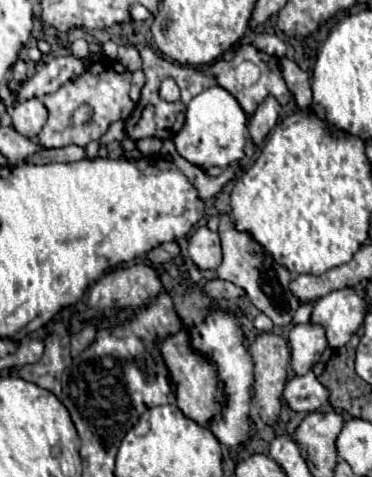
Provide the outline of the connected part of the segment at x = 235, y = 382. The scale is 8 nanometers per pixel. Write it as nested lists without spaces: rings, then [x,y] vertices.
[[[214,309],[212,315],[208,315],[204,319],[202,325],[190,329],[190,343],[196,351],[204,353],[212,363],[218,365],[218,379],[224,383],[226,387],[226,395],[228,395],[228,403],[224,405],[224,417],[222,421],[214,421],[210,423],[210,431],[218,437],[220,443],[224,443],[230,453],[238,451],[250,437],[250,421],[248,421],[248,407],[250,407],[250,399],[252,399],[252,359],[248,349],[244,347],[244,337],[242,337],[242,329],[236,321],[234,315],[224,313],[220,309]]]

